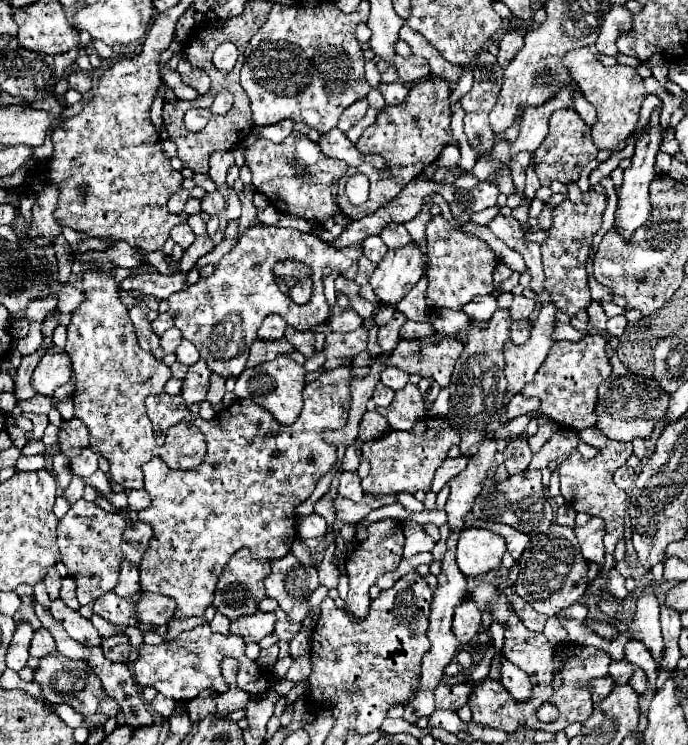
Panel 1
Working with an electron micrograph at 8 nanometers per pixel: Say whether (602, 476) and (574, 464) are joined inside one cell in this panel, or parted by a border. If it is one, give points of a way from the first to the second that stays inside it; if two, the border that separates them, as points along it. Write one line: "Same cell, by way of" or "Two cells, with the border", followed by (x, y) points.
Same cell, by way of (588, 474)

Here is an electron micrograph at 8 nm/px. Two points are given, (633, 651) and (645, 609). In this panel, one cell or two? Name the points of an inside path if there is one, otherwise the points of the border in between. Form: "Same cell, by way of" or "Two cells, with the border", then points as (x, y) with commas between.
Two cells, with the border (632, 638), (639, 640), (640, 642), (643, 642), (644, 646), (646, 646), (646, 648), (648, 648), (648, 650), (652, 653), (654, 660), (658, 664)

